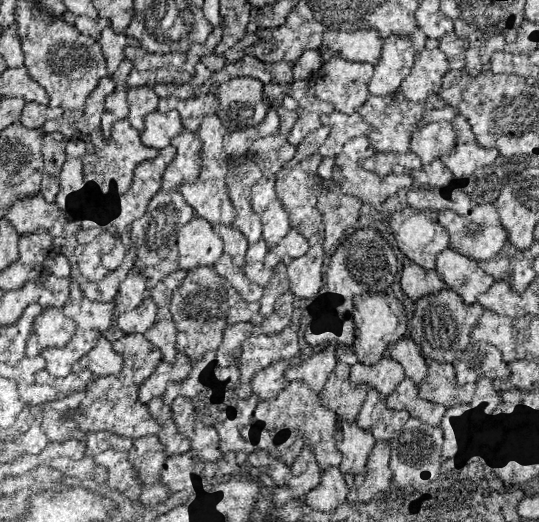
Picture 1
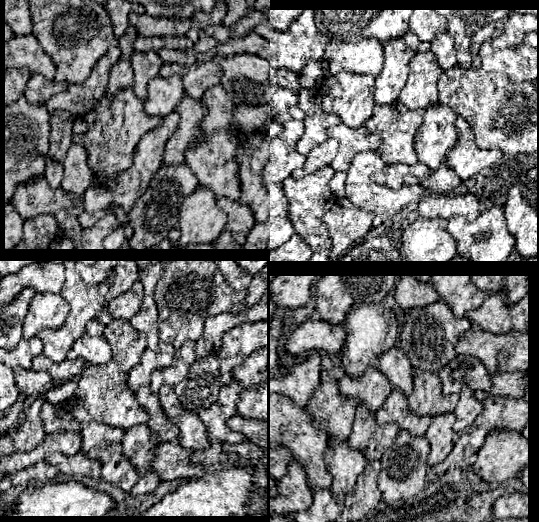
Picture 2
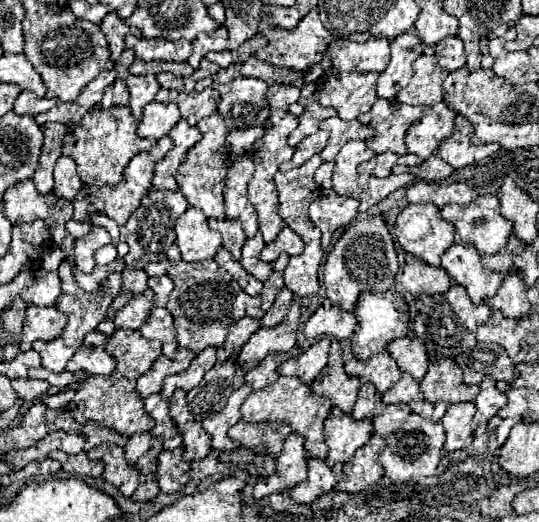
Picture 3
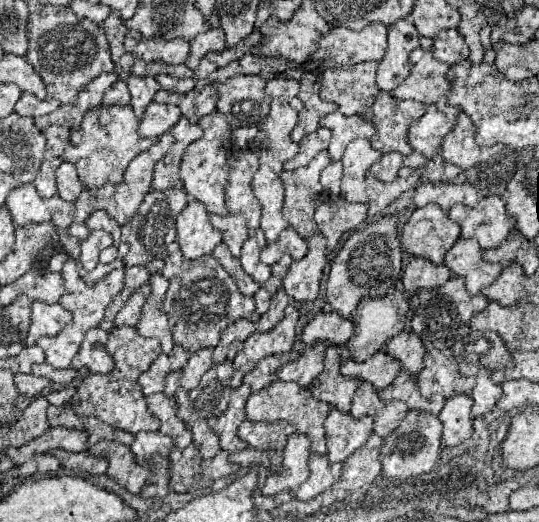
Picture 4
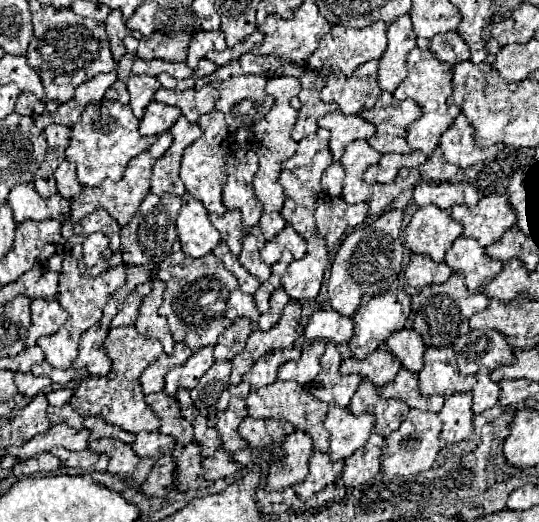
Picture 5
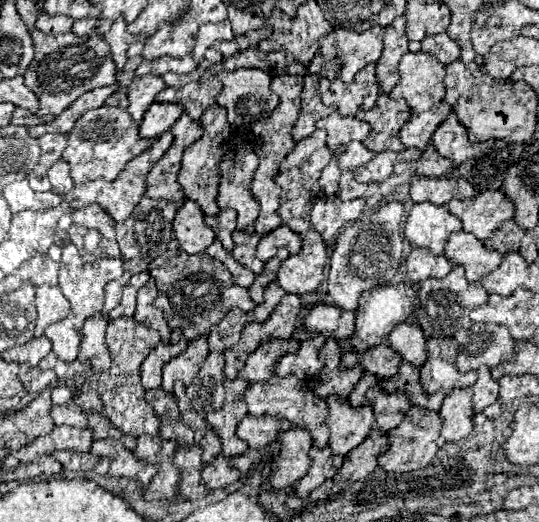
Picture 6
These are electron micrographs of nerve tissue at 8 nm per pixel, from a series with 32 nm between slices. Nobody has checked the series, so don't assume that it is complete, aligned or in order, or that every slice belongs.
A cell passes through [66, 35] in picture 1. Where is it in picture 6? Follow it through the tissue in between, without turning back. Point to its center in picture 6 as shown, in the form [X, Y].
[67, 69]

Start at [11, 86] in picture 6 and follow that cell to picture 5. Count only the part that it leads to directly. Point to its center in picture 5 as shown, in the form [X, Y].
[13, 69]

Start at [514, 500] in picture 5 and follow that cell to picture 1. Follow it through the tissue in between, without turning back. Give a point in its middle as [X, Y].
[538, 507]

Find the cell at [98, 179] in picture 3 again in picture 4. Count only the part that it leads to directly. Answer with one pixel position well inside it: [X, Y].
[102, 147]

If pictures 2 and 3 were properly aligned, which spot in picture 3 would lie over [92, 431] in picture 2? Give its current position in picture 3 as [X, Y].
[93, 434]

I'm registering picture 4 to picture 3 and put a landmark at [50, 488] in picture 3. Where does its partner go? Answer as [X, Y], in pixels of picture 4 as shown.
[48, 487]

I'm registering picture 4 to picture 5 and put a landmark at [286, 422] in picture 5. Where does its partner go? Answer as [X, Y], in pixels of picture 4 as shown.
[286, 422]

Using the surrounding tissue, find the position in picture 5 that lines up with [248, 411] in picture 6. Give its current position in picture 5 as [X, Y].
[251, 411]

